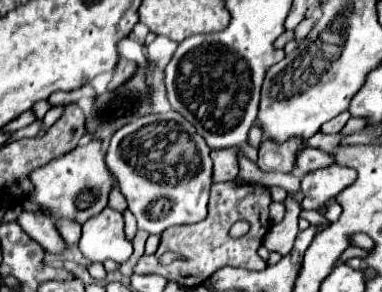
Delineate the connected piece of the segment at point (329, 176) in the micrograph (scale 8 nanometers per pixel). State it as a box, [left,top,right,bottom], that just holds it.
[300,166,356,210]

